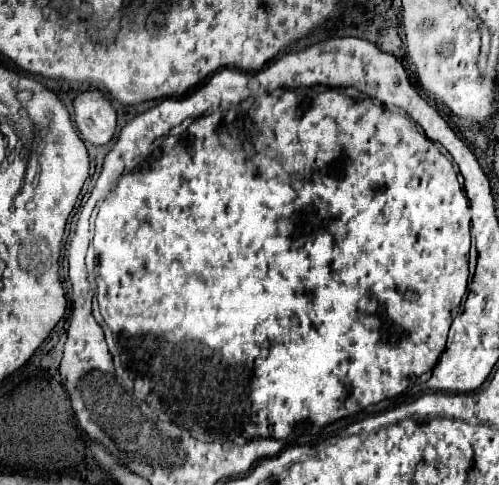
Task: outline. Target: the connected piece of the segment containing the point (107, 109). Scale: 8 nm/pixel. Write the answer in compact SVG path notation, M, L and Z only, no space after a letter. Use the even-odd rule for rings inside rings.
M94 86L82 88L76 96L74 120L82 138L96 146L108 144L116 130L116 110L100 90L94 90Z

